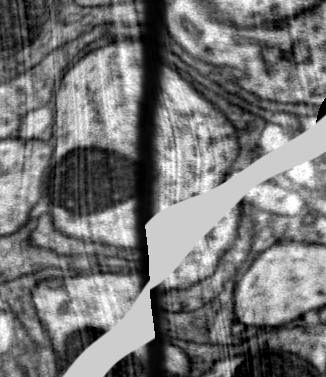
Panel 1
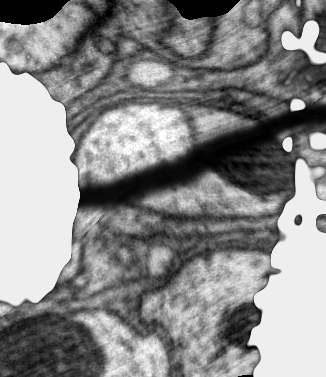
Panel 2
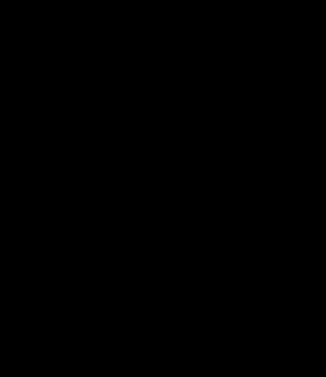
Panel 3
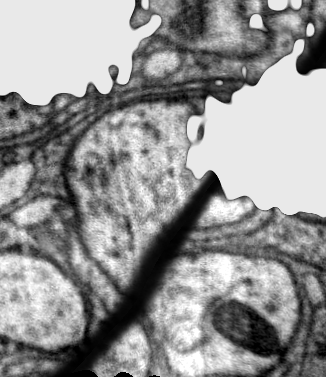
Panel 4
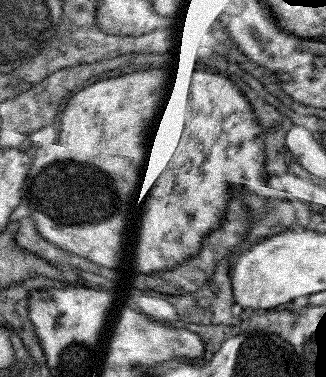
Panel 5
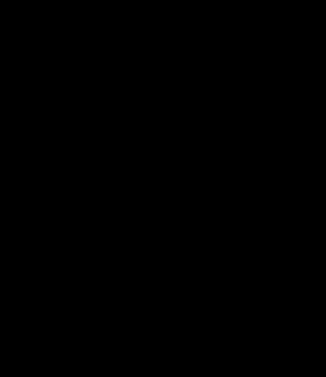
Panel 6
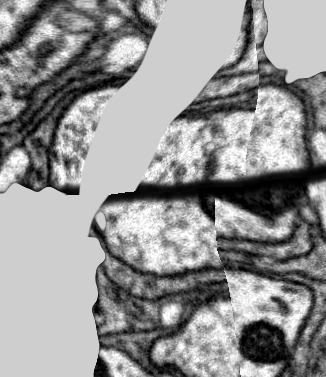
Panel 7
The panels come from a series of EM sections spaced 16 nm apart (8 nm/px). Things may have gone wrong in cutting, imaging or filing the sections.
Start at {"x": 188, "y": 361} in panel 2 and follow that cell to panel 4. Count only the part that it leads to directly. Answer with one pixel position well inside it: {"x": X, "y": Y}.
{"x": 218, "y": 307}

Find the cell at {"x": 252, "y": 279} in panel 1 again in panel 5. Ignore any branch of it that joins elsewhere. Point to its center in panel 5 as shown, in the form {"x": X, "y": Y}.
{"x": 292, "y": 267}

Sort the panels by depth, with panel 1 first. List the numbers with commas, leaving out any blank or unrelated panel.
1, 5, 7, 2, 4

